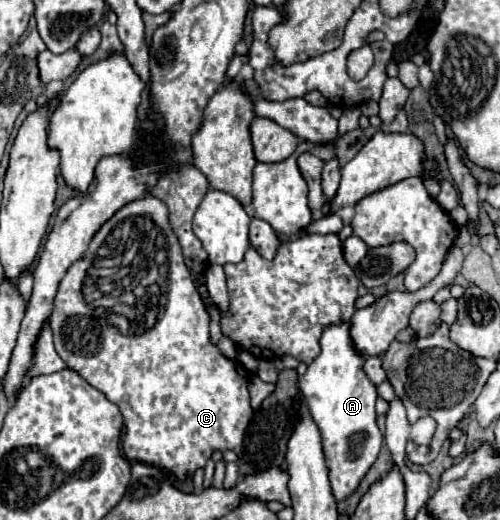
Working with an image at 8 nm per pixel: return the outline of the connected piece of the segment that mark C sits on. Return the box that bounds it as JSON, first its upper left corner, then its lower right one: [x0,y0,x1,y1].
[50,195,252,479]

